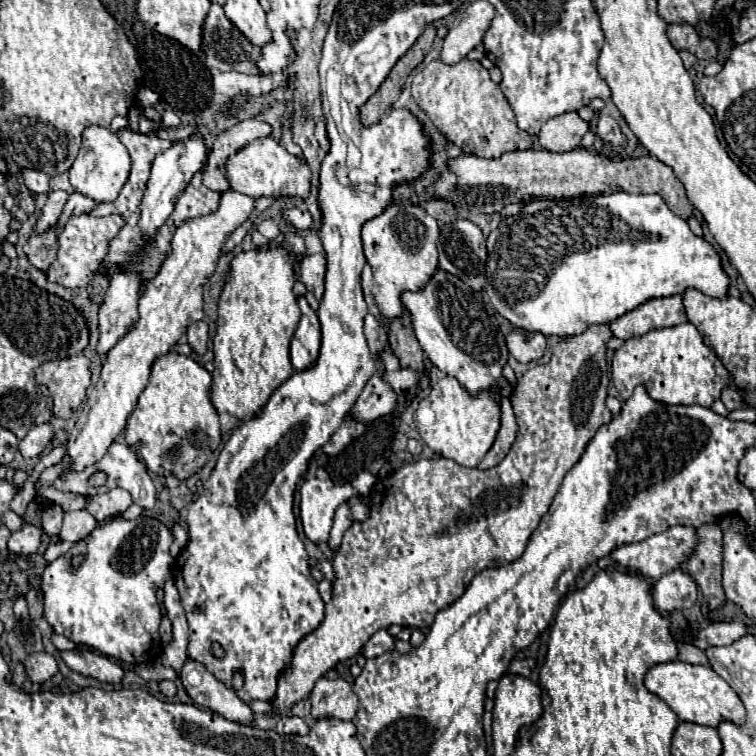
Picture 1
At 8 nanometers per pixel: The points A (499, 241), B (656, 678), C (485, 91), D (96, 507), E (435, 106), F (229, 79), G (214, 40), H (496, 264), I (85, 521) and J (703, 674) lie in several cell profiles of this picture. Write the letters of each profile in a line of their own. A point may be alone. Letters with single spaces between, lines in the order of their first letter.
A H
B J
C E
D
F
G
I

